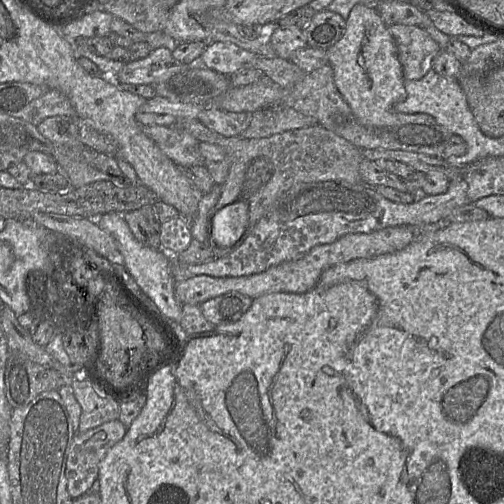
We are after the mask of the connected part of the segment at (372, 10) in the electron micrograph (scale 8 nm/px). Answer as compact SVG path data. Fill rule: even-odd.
M356 4L346 21L346 29L343 36L325 52L328 64L333 69L335 85L351 108L357 121L368 127L392 125L395 122L394 105L405 101L407 92L395 41L388 30L388 26L382 21L376 7Z

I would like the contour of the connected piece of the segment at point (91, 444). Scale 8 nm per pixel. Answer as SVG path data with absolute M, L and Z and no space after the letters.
M116 419L75 434L65 469L67 491L73 500L90 491L98 478L101 461L126 433L127 428Z

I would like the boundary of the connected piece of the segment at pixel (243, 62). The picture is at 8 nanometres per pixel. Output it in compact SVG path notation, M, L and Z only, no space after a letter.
M212 42L207 44L198 65L215 72L231 76L248 68L255 68L256 54L230 42Z

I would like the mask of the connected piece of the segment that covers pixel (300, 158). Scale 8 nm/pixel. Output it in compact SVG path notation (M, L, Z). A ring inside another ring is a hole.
M181 119L175 123L174 127L191 134L200 142L207 142L224 148L229 157L230 166L227 178L220 185L219 200L210 211L211 239L220 248L231 247L233 251L240 246L268 209L297 184L328 180L344 180L350 183L362 182L359 174L359 165L364 159L362 150L319 124L257 139L242 136L225 137L207 128L198 119Z

